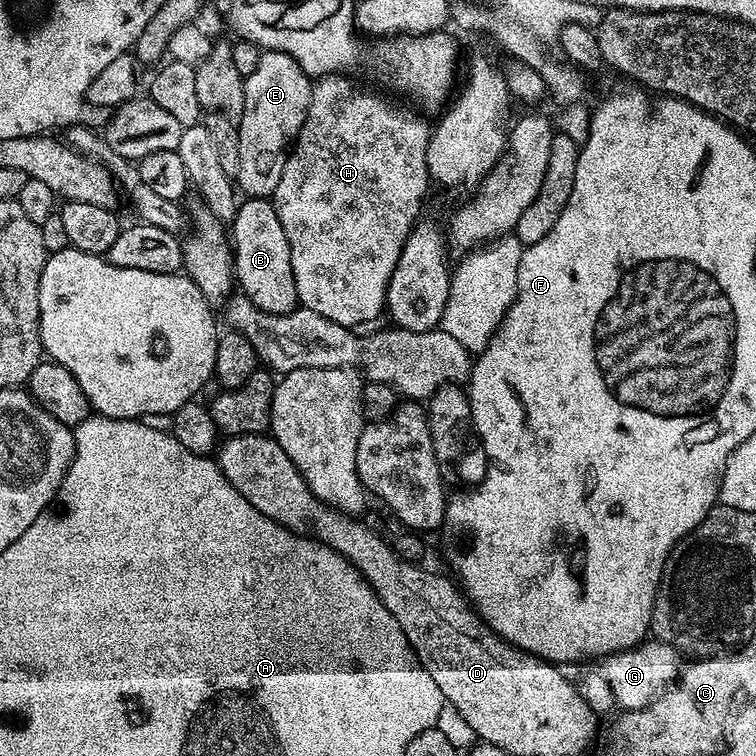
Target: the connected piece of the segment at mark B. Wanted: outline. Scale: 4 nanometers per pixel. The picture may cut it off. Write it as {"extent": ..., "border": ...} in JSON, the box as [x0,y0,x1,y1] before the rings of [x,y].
{"extent":[230,198,298,312],"border":[[[248,198],[237,207],[236,217],[230,221],[230,243],[234,249],[234,280],[243,296],[263,312],[293,312],[298,307],[298,290],[290,266],[290,242],[286,242],[286,230],[278,222],[271,199]]]}

